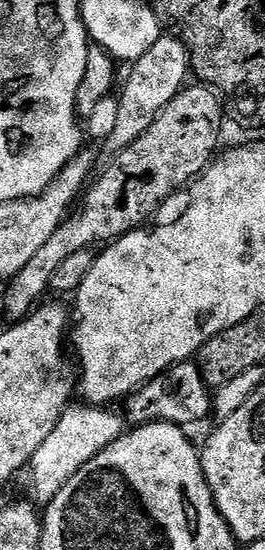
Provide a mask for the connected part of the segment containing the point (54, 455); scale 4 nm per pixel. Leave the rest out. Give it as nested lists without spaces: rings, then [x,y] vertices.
[[[88,404],[70,405],[58,420],[53,433],[37,450],[31,459],[29,473],[31,472],[31,488],[28,496],[34,503],[46,506],[61,492],[61,488],[77,474],[77,470],[107,449],[109,445],[122,437],[127,424],[122,415],[117,416],[113,410]]]

